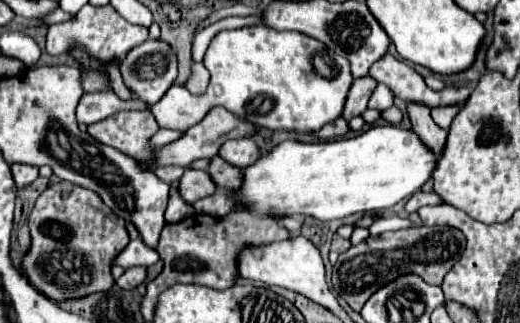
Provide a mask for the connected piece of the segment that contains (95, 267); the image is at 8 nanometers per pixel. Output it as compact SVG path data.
M58 181L50 185L36 199L36 205L28 217L28 227L32 243L22 259L22 269L28 283L38 293L52 301L68 301L82 299L92 293L104 293L108 291L108 287L114 285L114 277L110 273L112 261L120 251L124 251L124 247L130 243L130 237L126 231L126 221L120 219L114 211L110 211L110 207L106 207L94 191L78 187L70 181Z

